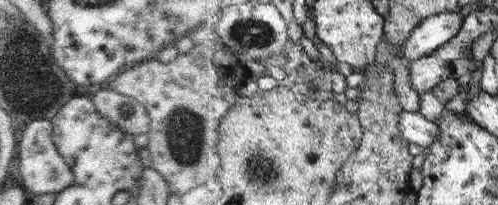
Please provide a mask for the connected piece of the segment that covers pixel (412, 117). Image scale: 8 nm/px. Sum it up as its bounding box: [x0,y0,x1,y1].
[400,111,440,149]

